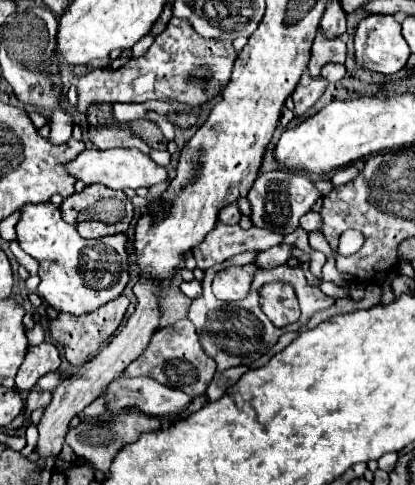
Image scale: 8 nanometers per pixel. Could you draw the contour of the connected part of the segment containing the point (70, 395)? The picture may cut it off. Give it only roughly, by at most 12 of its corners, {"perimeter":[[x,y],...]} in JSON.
{"perimeter":[[157,281],[133,287],[125,327],[55,389],[37,453],[59,455],[69,421],[145,351],[159,325]]}

